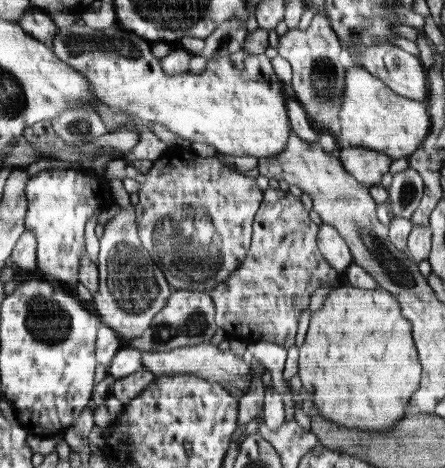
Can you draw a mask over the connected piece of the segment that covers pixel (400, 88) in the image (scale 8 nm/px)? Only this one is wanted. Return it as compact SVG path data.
M343 40L340 42L341 48L349 52L357 67L365 68L367 72L371 72L381 81L385 81L385 84L389 85L395 93L403 95L405 98L425 101L427 94L429 94L429 83L427 83L426 69L419 57L412 56L409 52L389 43L381 44L379 42L379 44L373 44L365 50L363 46L353 48L353 46L343 44Z

